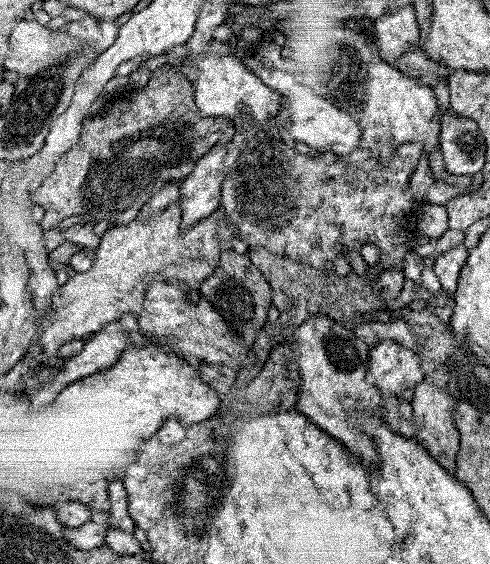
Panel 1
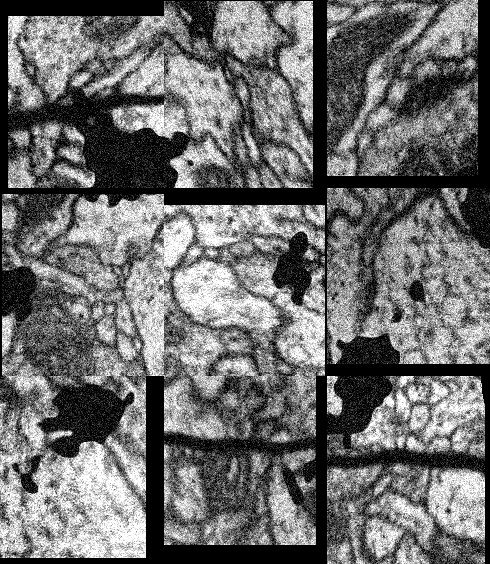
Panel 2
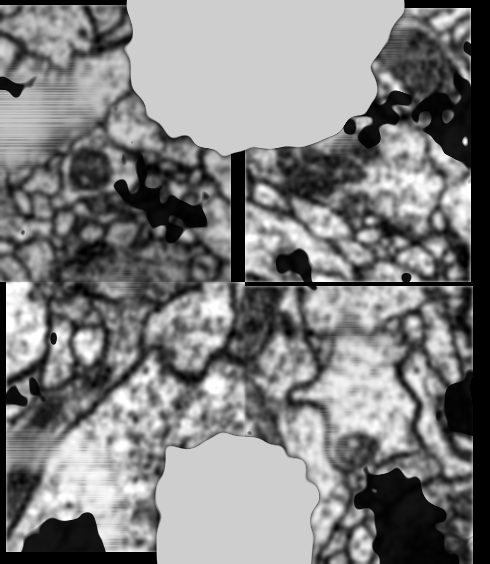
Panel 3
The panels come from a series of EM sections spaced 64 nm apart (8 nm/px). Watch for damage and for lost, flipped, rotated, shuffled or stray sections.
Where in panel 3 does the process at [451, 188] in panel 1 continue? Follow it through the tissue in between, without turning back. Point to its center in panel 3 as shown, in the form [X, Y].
[45, 179]

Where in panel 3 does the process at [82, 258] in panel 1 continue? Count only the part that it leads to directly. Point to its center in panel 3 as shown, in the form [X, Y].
[356, 254]

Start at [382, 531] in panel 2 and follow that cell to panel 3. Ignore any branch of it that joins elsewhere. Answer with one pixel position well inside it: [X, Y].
[88, 344]

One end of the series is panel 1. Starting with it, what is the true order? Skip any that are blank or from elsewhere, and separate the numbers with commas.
1, 2, 3

